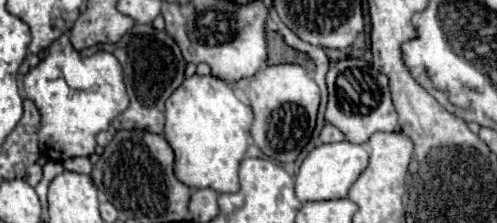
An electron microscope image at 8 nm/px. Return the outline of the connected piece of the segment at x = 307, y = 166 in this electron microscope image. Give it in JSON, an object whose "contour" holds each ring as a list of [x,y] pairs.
{"contour":[[[344,140],[344,142],[316,146],[306,156],[296,174],[296,196],[300,198],[300,202],[346,198],[350,186],[356,182],[356,178],[366,166],[368,166],[368,150],[362,144],[352,144]]]}

